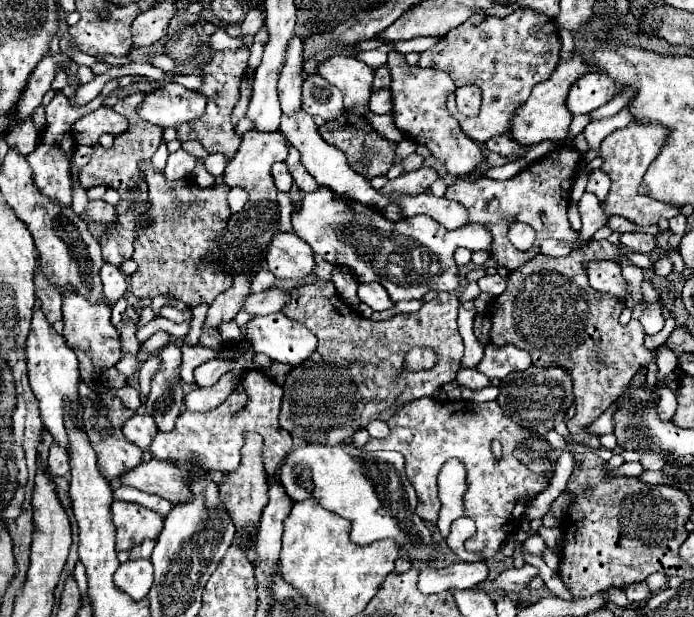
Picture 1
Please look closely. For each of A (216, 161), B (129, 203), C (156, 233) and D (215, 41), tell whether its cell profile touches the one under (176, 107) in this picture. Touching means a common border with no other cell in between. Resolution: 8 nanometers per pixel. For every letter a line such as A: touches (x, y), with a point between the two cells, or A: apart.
A: apart
B: touches (146, 120)
C: apart
D: apart

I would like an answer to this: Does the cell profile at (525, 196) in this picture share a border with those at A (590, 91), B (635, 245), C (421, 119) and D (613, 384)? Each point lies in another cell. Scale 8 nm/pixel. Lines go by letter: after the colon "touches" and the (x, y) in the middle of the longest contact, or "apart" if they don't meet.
A: apart
B: apart
C: touches (458, 178)
D: touches (524, 263)

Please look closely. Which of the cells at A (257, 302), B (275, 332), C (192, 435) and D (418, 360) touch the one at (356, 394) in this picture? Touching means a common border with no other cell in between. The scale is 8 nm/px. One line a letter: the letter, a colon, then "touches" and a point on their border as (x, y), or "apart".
A: touches (289, 301)
B: touches (309, 330)
C: touches (279, 421)
D: touches (420, 370)

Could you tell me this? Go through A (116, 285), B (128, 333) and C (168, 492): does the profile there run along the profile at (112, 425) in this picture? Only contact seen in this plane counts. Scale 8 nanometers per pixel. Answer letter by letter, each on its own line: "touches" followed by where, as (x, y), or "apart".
A: apart
B: apart
C: touches (128, 470)

